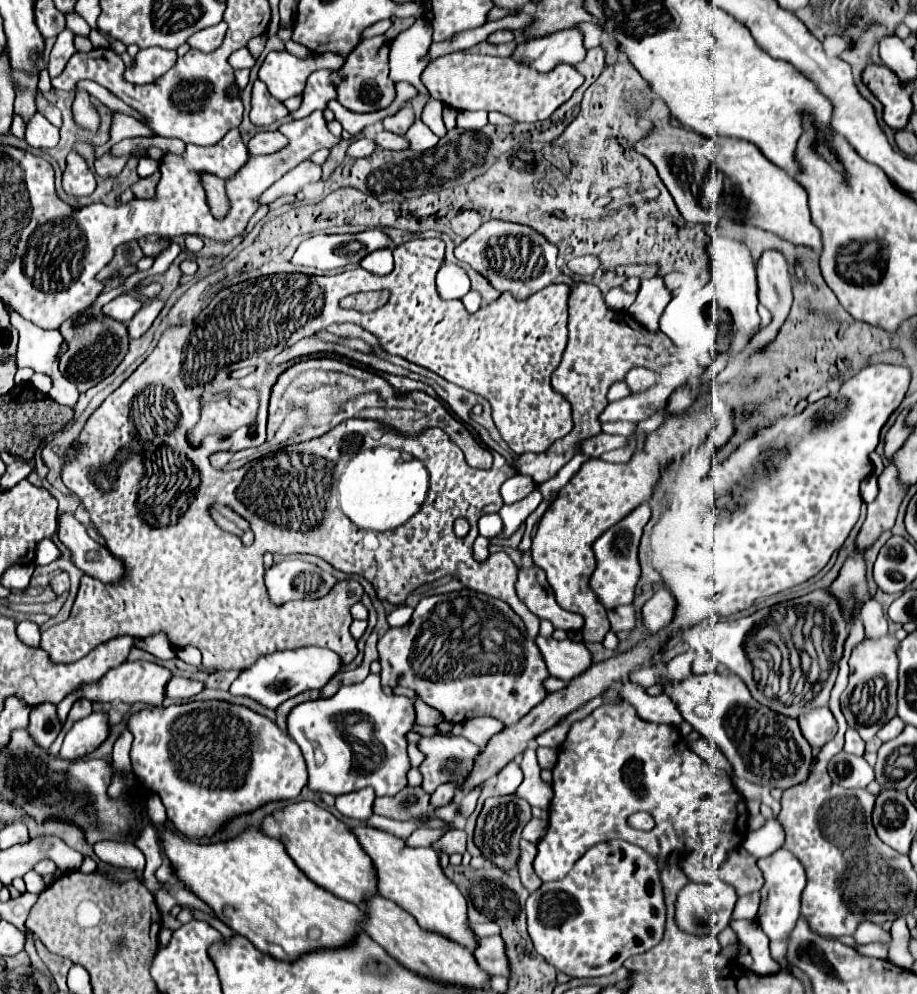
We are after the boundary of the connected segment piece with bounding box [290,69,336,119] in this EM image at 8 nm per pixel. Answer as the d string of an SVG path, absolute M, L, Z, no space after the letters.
M320 69L312 73L312 79L308 79L304 89L304 99L300 109L290 113L292 119L302 119L316 109L324 109L328 99L336 99L336 91L334 85L330 83L330 75L332 75L330 69Z

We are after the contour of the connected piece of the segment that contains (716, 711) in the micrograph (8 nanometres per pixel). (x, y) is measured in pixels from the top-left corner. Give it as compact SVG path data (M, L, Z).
M706 673L706 675L692 675L686 681L672 683L672 685L668 685L664 681L664 685L666 685L666 693L678 705L684 721L688 721L694 727L694 731L698 731L702 737L706 737L708 741L716 743L722 749L722 753L732 763L732 769L738 777L744 777L746 781L752 781L756 785L764 785L770 789L774 789L774 787L788 789L788 787L798 785L800 781L808 779L810 767L812 767L812 747L800 731L798 719L782 715L782 713L772 711L766 705L758 703L750 695L746 683L740 677Z

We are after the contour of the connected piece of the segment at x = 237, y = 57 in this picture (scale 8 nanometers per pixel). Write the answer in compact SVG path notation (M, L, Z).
M248 47L238 49L238 51L230 57L230 65L232 65L234 69L242 69L242 67L252 69L252 65L254 65L254 63L256 63L256 59L254 59L254 55L248 51Z

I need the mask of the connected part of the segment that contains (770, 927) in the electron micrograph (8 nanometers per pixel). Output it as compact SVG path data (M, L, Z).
M784 849L774 851L768 857L758 859L758 867L764 873L764 887L760 889L762 901L760 901L760 909L758 909L758 923L770 939L772 959L778 961L780 967L788 967L788 959L786 959L788 943L790 943L792 931L796 927L796 921L800 917L800 895L806 885L804 867L800 865L800 861L792 853L784 851Z

